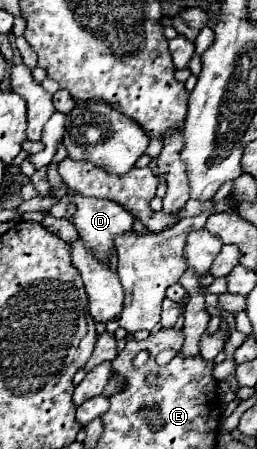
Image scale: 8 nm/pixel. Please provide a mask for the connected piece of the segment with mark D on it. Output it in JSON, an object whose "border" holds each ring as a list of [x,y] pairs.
{"border":[[[76,195],[72,203],[78,209],[72,223],[78,229],[80,239],[100,263],[108,265],[110,253],[114,251],[114,239],[132,231],[134,217],[114,201]]]}

